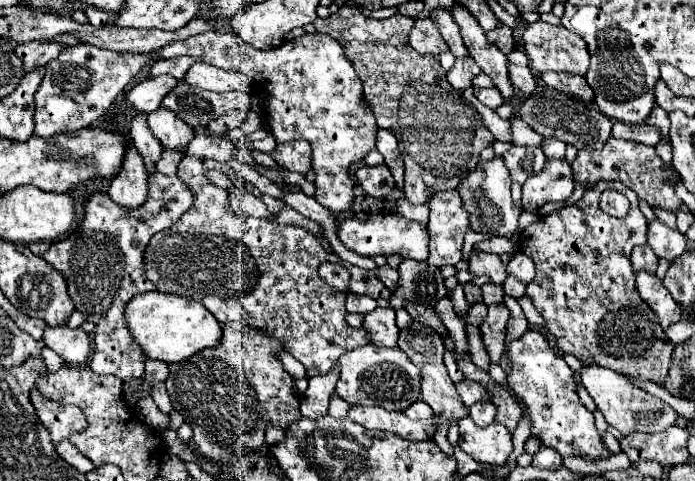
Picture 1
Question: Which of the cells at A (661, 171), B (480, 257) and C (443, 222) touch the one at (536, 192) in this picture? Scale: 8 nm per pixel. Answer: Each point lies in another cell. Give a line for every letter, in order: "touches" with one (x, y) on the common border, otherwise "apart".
A: touches (572, 173)
B: apart
C: apart

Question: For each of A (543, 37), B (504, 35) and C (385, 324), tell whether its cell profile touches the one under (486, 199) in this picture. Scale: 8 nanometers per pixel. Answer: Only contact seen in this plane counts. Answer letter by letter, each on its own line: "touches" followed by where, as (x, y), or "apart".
A: apart
B: apart
C: apart

